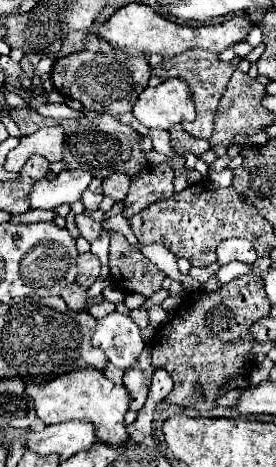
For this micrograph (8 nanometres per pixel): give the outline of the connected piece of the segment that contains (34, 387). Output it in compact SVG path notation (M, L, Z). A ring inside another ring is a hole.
M83 368L63 374L45 384L31 384L25 392L33 398L37 416L45 424L57 424L63 420L87 420L95 426L95 436L99 442L109 446L121 446L127 442L129 432L125 428L125 412L129 410L129 396L123 386L115 386L95 368Z

